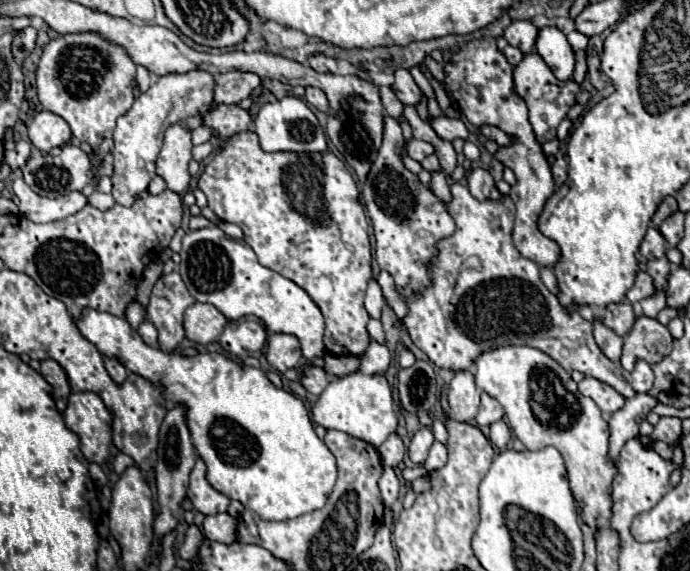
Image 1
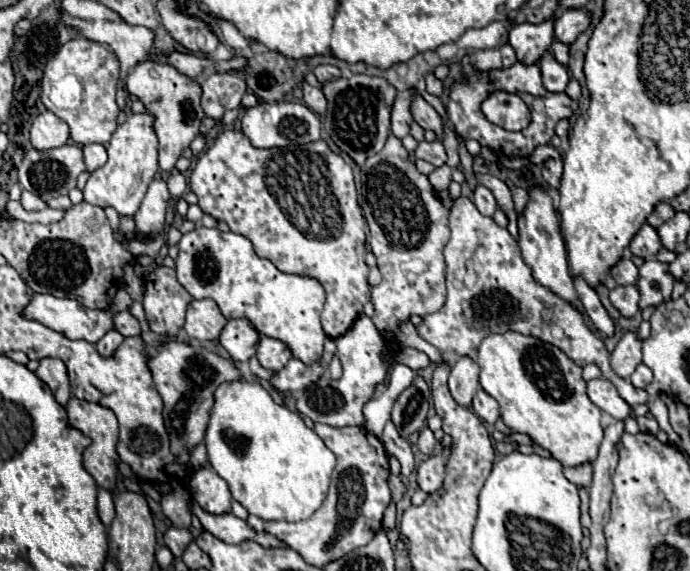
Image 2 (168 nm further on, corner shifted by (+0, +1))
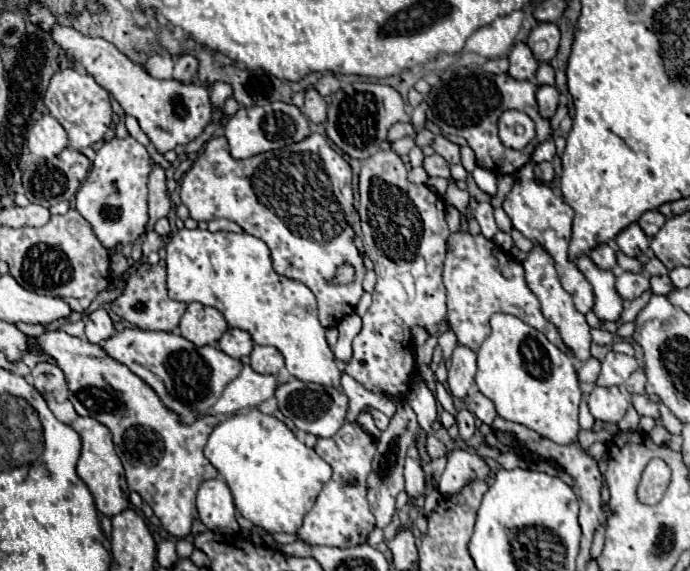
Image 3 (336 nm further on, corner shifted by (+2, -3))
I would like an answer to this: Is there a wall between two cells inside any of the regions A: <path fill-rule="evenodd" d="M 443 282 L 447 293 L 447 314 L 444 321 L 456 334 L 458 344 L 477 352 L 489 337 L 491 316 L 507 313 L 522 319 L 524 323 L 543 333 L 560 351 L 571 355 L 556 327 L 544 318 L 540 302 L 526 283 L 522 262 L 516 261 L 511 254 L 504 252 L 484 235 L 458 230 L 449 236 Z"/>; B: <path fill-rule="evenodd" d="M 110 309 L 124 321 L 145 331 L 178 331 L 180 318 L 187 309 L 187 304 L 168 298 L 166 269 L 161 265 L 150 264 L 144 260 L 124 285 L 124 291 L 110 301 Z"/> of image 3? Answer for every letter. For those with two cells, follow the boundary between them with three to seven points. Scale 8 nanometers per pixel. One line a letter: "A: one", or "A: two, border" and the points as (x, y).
A: one
B: one

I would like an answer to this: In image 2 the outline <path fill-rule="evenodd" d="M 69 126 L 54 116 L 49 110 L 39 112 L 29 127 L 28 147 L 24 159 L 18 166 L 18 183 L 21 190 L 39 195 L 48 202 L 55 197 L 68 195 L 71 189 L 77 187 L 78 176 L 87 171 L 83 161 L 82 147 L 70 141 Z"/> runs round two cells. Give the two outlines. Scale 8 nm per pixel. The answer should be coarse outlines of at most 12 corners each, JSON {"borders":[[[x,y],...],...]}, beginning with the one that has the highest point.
{"borders":[[[49,110],[29,127],[28,145],[47,151],[69,144],[69,126]],[[81,146],[26,147],[20,189],[46,202],[87,171]]]}

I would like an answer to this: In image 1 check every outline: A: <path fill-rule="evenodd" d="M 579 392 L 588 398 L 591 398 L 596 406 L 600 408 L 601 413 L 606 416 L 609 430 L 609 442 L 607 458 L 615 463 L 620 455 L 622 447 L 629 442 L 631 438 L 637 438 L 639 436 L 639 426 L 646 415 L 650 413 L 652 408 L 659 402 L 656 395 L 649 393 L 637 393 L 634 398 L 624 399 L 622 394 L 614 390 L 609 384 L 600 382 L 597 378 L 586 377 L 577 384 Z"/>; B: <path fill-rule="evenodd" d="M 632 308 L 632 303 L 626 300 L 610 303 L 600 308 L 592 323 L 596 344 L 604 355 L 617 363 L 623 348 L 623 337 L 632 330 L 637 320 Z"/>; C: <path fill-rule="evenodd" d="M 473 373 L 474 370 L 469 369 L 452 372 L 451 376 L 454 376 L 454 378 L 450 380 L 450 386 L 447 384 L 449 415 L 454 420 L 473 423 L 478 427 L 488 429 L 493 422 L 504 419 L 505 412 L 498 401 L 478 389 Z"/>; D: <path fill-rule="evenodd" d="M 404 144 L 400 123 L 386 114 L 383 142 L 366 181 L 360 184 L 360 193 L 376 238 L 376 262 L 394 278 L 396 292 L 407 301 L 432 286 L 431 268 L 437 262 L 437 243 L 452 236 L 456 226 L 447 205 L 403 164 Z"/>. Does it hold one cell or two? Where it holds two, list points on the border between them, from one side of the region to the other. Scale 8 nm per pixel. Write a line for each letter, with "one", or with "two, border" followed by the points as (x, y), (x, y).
A: two, border (626, 399), (621, 408), (606, 416)
B: two, border (597, 315), (609, 327), (622, 337)
C: two, border (482, 392), (477, 413), (474, 416), (474, 423)
D: one

